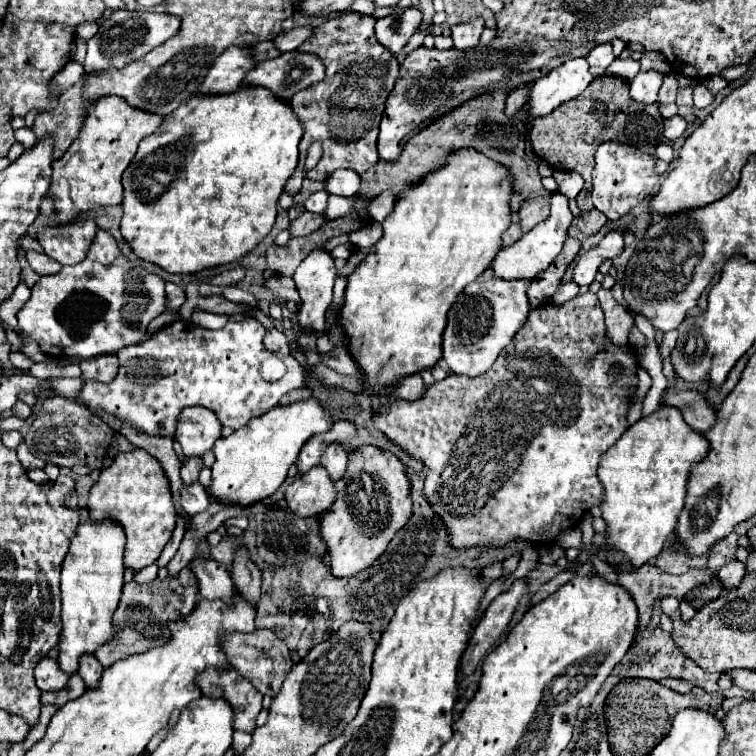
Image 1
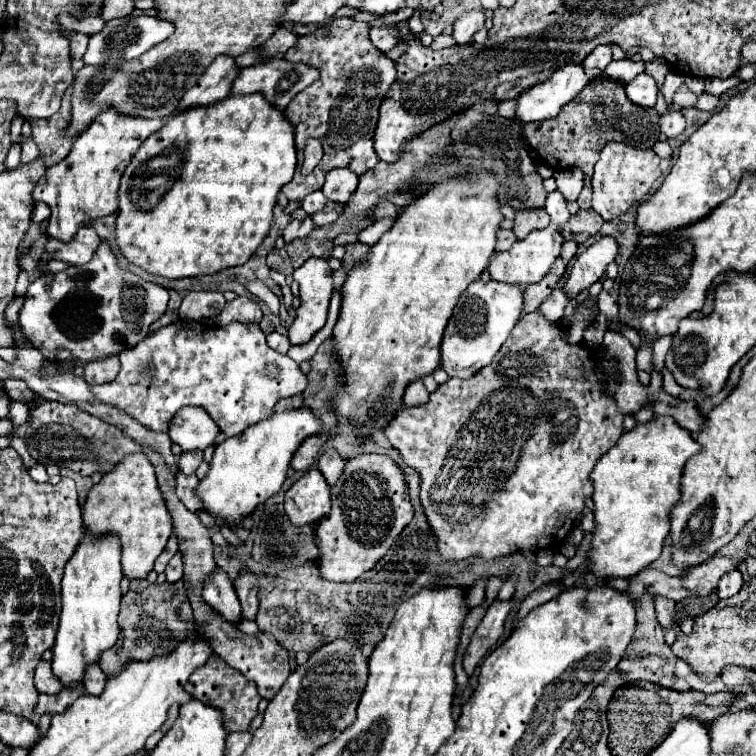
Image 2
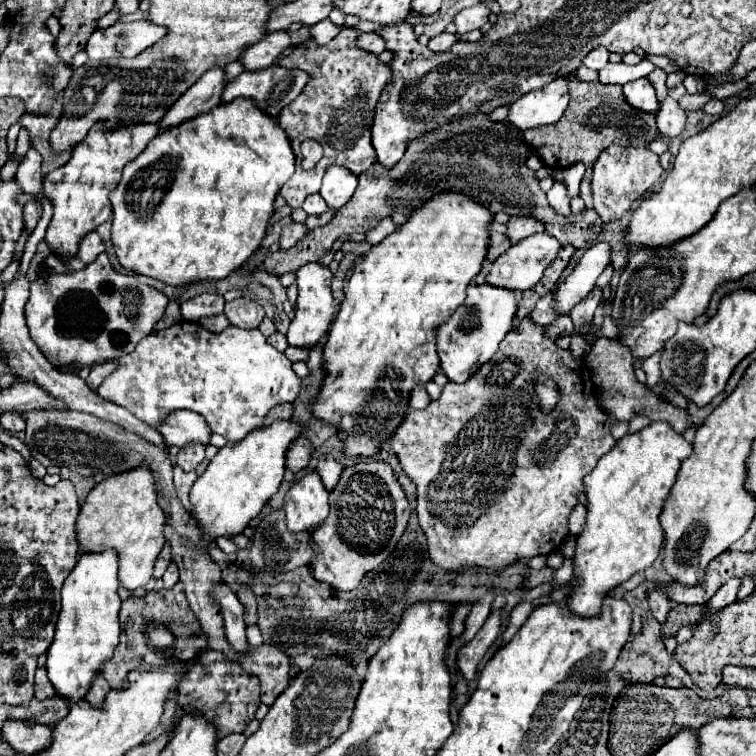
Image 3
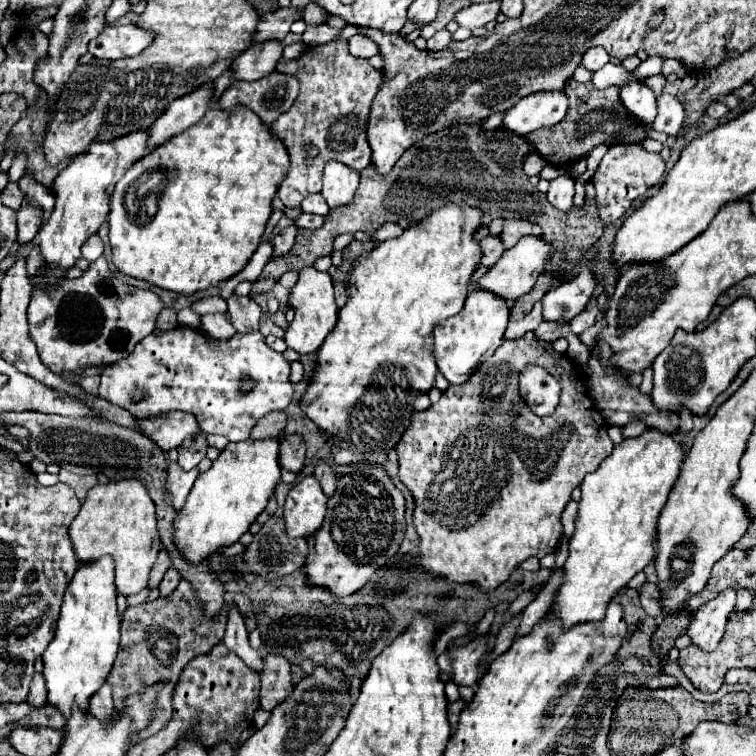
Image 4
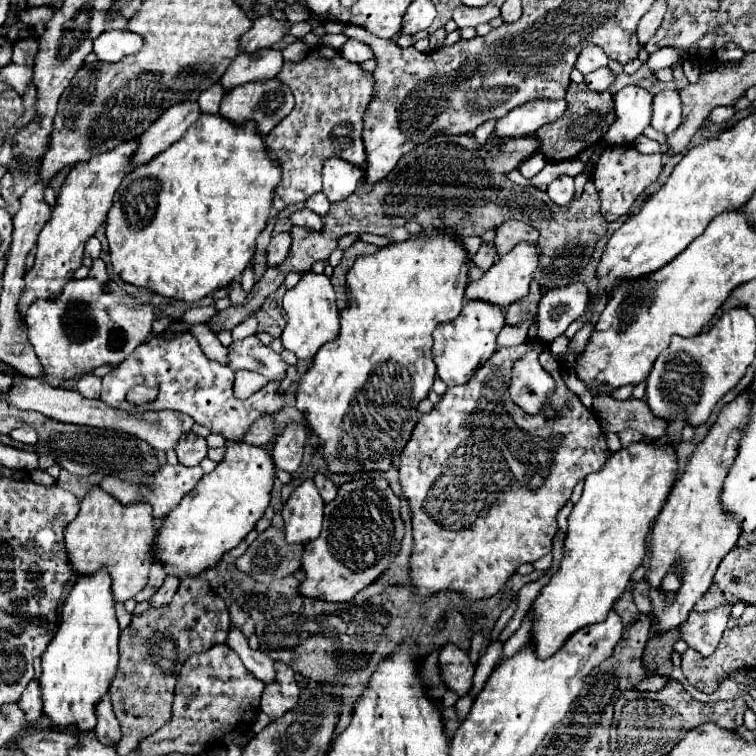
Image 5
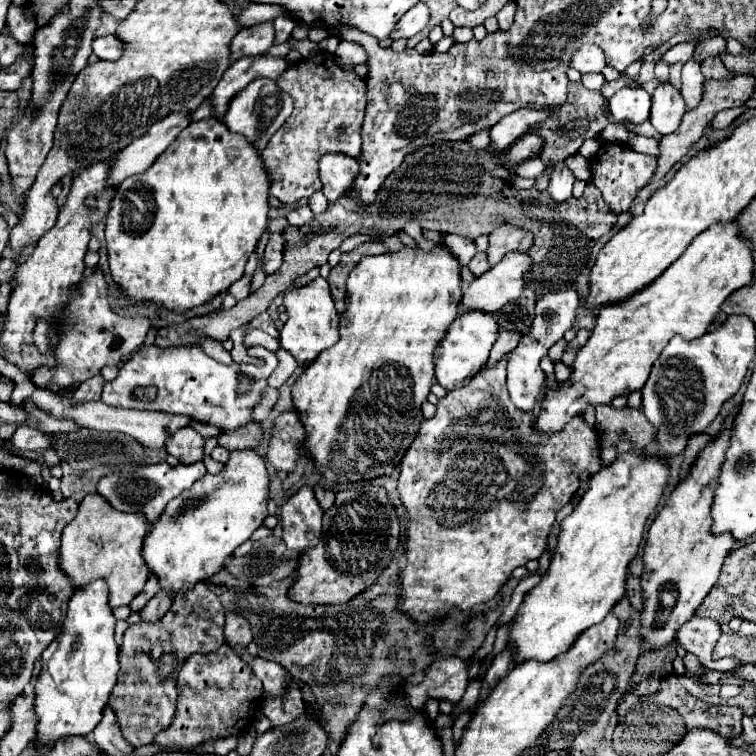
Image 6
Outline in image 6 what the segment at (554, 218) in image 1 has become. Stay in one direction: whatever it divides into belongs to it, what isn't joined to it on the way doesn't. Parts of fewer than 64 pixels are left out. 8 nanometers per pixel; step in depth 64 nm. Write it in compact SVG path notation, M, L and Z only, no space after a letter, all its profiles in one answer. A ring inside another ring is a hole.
M558 166L550 178L548 184L548 194L556 200L556 202L564 202L568 198L572 198L572 184L574 184L574 176L568 168ZM510 252L504 256L496 266L492 266L488 272L478 276L472 284L464 288L462 294L462 306L460 312L472 308L472 310L484 310L484 312L498 312L504 304L516 300L524 290L524 274L528 272L528 266L532 266L532 260L528 252Z

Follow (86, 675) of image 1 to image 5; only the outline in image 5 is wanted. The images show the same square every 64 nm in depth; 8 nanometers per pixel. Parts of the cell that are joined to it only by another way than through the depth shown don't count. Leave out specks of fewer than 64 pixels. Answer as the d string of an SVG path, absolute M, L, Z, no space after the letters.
M110 694L104 696L104 700L100 700L100 704L96 704L96 718L98 724L94 728L96 736L104 742L104 744L112 744L120 740L120 724L114 716L112 710L112 702L110 702Z

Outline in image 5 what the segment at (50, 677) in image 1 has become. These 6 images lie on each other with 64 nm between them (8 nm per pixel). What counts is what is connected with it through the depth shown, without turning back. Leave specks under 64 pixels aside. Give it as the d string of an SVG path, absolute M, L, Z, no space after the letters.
M36 678L28 684L18 706L26 712L28 720L36 720L42 714L42 692L40 692L40 682Z

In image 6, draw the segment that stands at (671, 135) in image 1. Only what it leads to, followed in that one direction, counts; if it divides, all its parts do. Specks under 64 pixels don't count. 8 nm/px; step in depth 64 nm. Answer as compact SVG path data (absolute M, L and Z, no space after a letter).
M666 82L654 90L650 122L662 136L672 134L680 126L684 112L686 112L684 98L680 90L676 90L672 84Z

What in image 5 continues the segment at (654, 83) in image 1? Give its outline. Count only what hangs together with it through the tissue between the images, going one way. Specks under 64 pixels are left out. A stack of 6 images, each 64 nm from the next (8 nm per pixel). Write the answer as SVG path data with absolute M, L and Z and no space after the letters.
M624 86L614 96L616 122L604 135L604 141L611 145L631 144L652 120L652 94L640 86Z

